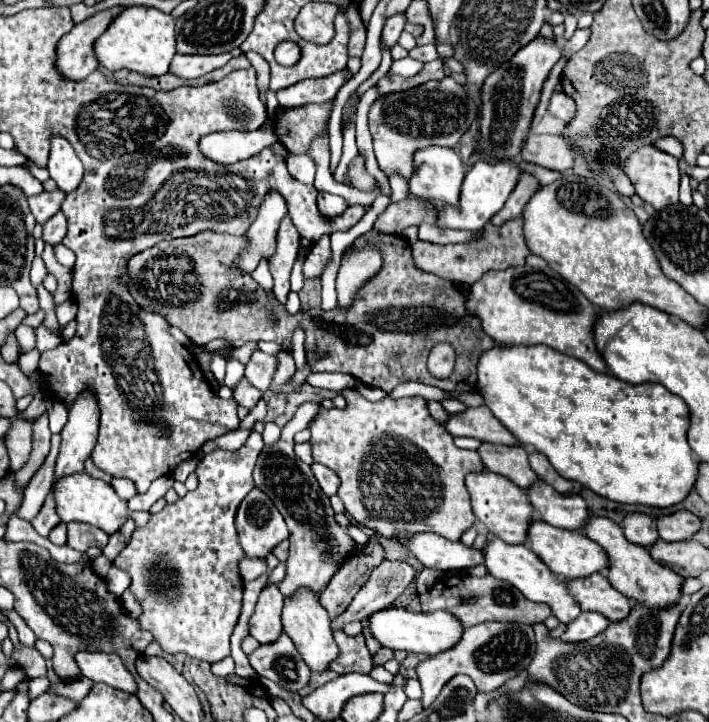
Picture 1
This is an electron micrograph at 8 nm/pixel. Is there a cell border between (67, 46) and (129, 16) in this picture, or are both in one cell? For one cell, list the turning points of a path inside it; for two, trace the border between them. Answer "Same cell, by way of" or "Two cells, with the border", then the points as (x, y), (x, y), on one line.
Two cells, with the border (99, 68), (98, 60), (93, 50), (94, 41), (106, 31), (108, 25), (118, 16), (118, 13), (123, 8)

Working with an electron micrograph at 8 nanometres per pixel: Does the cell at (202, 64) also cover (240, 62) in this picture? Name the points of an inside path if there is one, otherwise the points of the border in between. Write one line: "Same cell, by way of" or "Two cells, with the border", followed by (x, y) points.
Two cells, with the border (212, 72), (214, 69), (222, 68), (224, 65), (226, 65), (226, 63), (228, 63), (228, 61), (230, 61), (230, 59), (233, 58)

